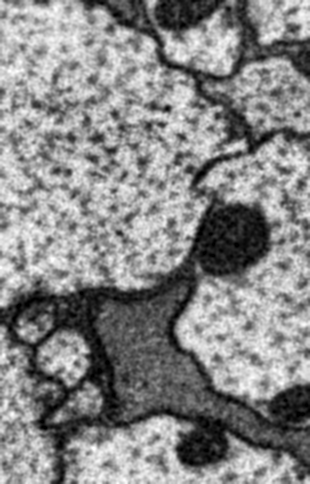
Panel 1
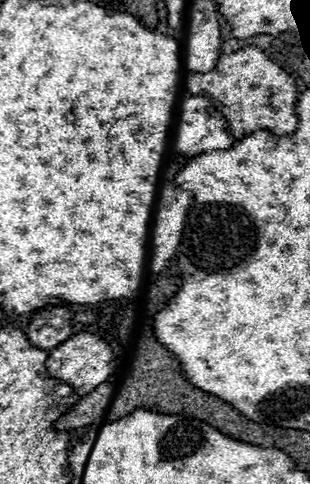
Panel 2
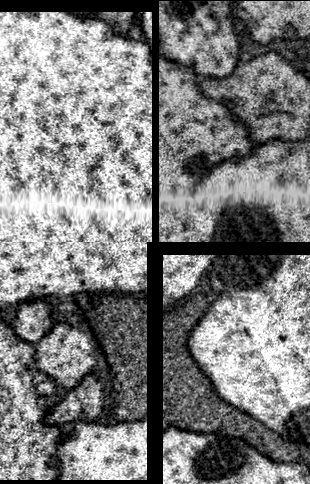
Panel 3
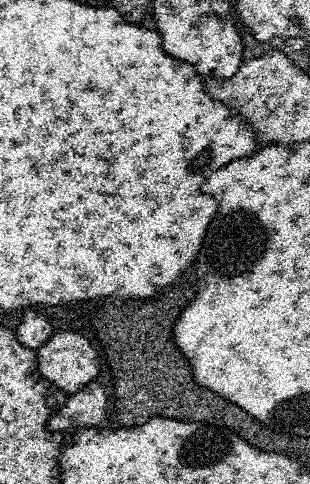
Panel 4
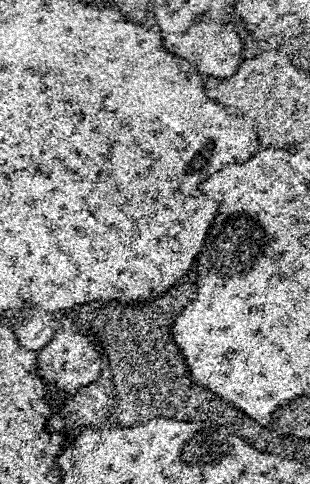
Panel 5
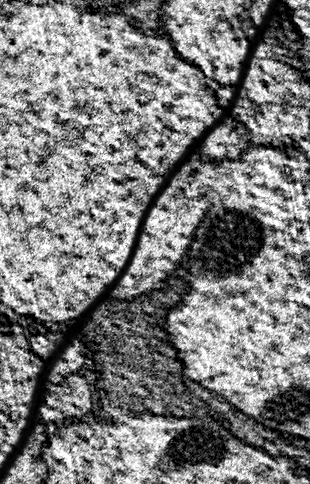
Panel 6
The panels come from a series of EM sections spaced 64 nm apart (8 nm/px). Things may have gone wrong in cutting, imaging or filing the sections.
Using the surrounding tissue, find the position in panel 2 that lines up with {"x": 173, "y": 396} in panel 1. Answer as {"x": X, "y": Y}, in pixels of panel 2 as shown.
{"x": 153, "y": 391}

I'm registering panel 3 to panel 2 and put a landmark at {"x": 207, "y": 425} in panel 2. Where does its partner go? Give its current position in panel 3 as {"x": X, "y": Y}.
{"x": 244, "y": 443}

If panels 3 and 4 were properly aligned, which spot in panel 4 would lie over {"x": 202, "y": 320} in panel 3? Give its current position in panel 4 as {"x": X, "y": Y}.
{"x": 187, "y": 308}

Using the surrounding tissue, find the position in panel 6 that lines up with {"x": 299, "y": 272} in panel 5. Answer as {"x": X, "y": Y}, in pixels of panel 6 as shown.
{"x": 291, "y": 268}

